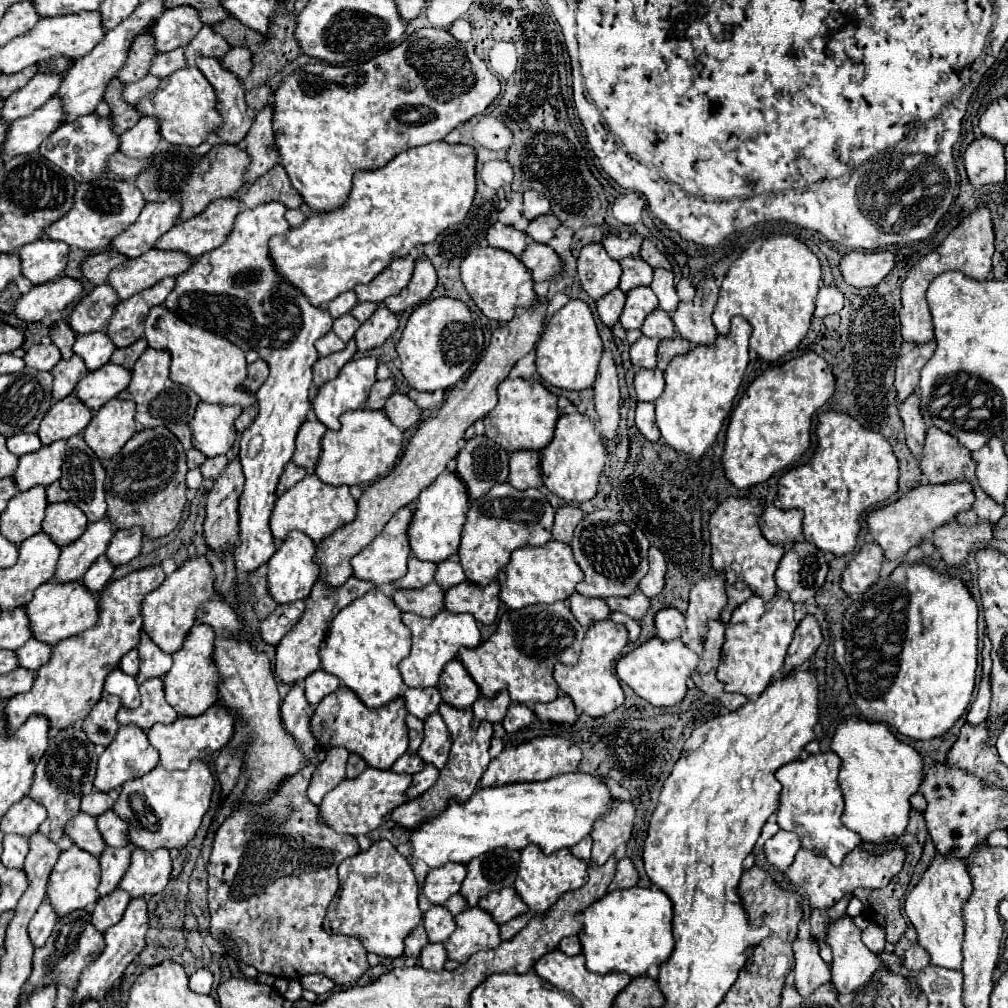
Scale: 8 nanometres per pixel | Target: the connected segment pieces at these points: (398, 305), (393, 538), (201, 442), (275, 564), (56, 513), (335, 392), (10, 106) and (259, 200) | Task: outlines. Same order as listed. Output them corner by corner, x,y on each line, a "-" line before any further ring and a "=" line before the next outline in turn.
417,259
411,283
399,295
387,297
385,305
387,305
387,309
391,309
391,313
401,315
409,307
425,303
431,297
435,287
437,287
437,273
435,273
431,261
429,259
=
403,507
399,509
391,521
385,525
385,529
381,531
381,535
377,535
377,539
367,545
361,553
357,553
351,559
351,567
353,567
353,575
365,581
373,581
375,585
383,585
383,583
391,583
395,579
401,579
407,573
407,561
411,555
411,545
409,545
409,537
407,537
407,529
409,529
409,521
413,517
413,509
411,507
=
199,403
191,425
193,447
207,457
227,455
237,439
235,417
239,417
239,405
211,405
=
291,531
283,541
281,549
269,559
269,593
277,603
291,603
297,599
307,599
315,581
319,579
319,565
315,561
317,545
301,531
=
71,501
53,503
45,509
43,531
59,547
77,541
85,533
85,527
87,527
85,513
77,505
73,505
=
359,357
355,361
349,361
341,371
339,377
333,379
331,383
325,383
317,395
313,397
313,411
317,415
317,419
327,425
327,429
339,429
339,417
345,411
355,411
363,407
363,401
367,401
367,393
371,391
371,385
377,381
375,377
375,369
377,369
377,359
375,357
=
37,73
23,89
13,93
5,99
5,105
1,109
1,117
11,123
19,117
31,115
35,109
39,109
45,101
49,101
63,81
63,73
=
275,165
271,171
267,171
263,177
259,177
259,181
249,185
249,189
243,193
241,201
245,207
257,207
263,203
281,201
289,209
295,209
303,203
303,197
291,185
283,165

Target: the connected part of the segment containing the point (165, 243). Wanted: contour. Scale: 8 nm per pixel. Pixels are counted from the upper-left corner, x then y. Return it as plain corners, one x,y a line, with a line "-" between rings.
225,197
221,201
213,201
203,213
195,215
193,219
177,223
171,231
167,231
167,235
163,235
159,239
159,243
155,247
157,249
177,249
177,251
189,253
191,257
199,257
199,255
219,247
227,239
227,233
231,233
235,217
241,213
241,207
243,207
241,201
235,199
235,197
229,197
229,199

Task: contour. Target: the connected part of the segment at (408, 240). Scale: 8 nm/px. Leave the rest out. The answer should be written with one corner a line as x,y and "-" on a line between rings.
437,141
407,149
381,169
355,173
353,189
341,209
335,209
333,213
315,213
305,221
305,225
269,241
277,271
283,273
289,283
299,287
299,291
305,293
317,307
325,307
337,295
355,289
355,285
371,283
383,269
387,269
387,265
391,265
391,261
409,255
409,251
417,245
435,241
439,233
467,217
477,191
475,165
477,153
471,145
451,145
447,141

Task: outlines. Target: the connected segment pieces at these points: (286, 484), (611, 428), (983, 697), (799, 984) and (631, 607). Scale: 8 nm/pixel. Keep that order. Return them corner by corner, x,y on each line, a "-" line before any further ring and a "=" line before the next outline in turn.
289,463
289,465
285,467
285,471
283,471
283,475
281,475
279,485
277,485
277,495
283,495
289,487
297,485
305,475
307,475
307,471
305,471
303,467
297,467
297,465
=
609,351
603,353
593,389
595,389
595,411
599,415
599,431
607,441
615,441
621,421
621,413
619,413
621,399
619,399
617,371
=
983,679
979,685
977,699
975,699
971,711
967,713
967,723
971,723
971,725
983,723
987,719
987,713
989,713
989,701
991,701
991,681
=
797,939
795,951
795,989
801,997
809,997
819,985
831,981
829,965
819,957
819,943
813,939
=
637,589
631,597
621,597
621,599
611,597
611,599
607,599
607,605
611,607
611,611
621,611
621,613
639,621
649,609
649,599

